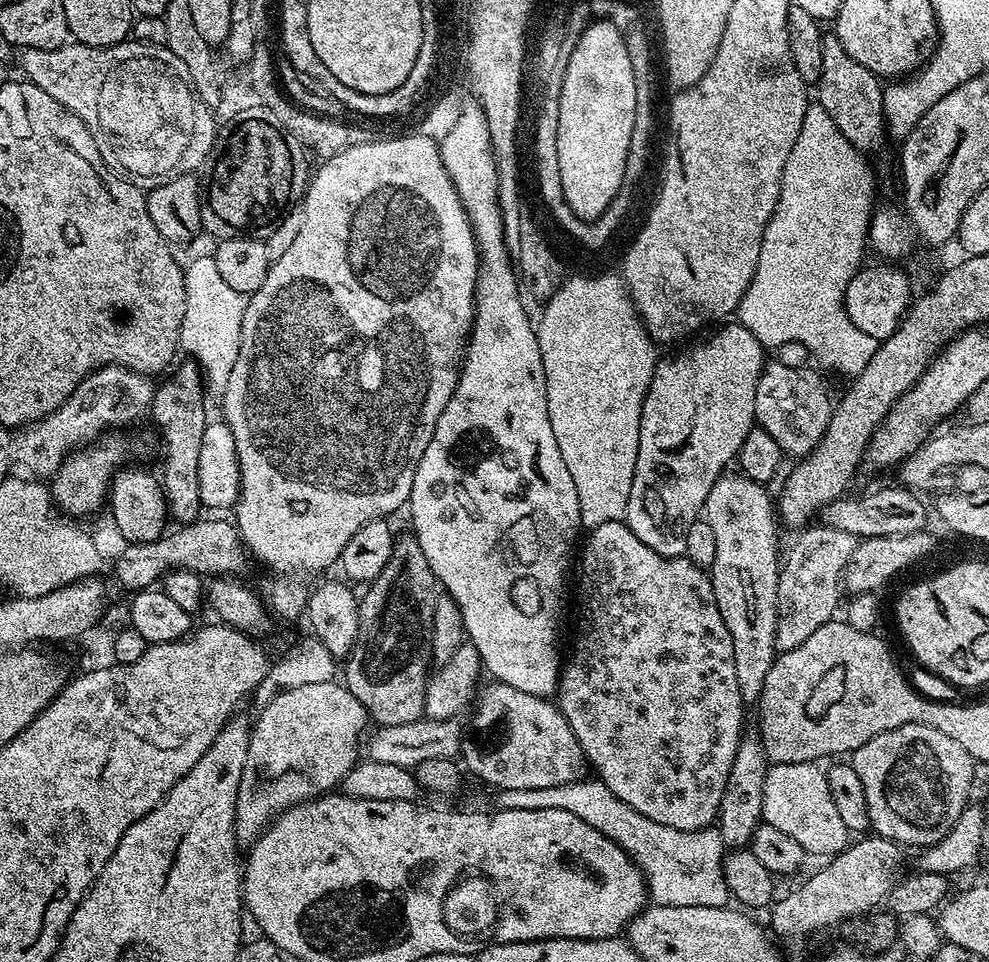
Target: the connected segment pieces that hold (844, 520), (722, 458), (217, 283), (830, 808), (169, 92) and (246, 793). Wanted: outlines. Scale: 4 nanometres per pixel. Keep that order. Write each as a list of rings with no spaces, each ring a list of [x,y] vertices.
[[[903,486],[896,488],[880,488],[877,492],[868,492],[865,496],[860,496],[857,500],[848,500],[841,498],[830,502],[819,514],[818,520],[823,527],[842,530],[857,538],[867,538],[870,536],[909,536],[915,532],[921,531],[924,524],[924,508],[920,505],[921,497],[915,491],[909,490]]]
[[[728,322],[717,330],[713,336],[705,338],[701,344],[692,344],[689,348],[684,348],[681,352],[676,352],[673,356],[657,359],[656,369],[652,375],[652,381],[648,387],[648,393],[644,399],[642,406],[642,418],[640,419],[640,441],[638,442],[638,458],[634,466],[634,482],[630,482],[630,498],[628,505],[624,511],[626,523],[630,530],[634,530],[634,534],[638,534],[638,538],[642,538],[642,542],[646,542],[646,546],[650,546],[650,550],[654,550],[663,556],[684,556],[686,550],[686,534],[690,530],[690,526],[701,515],[704,503],[706,502],[706,494],[714,486],[714,482],[723,476],[728,464],[737,459],[740,454],[740,447],[746,438],[746,434],[754,426],[756,419],[756,411],[754,410],[754,398],[756,397],[756,383],[764,370],[766,363],[765,345],[758,342],[758,338],[754,338],[754,334],[750,334],[750,330],[746,330],[746,326],[742,326],[739,322]]]
[[[200,256],[185,267],[186,314],[183,315],[181,349],[201,366],[209,395],[223,397],[230,371],[240,349],[242,318],[245,317],[248,296],[231,289],[218,272],[215,259]]]
[[[816,762],[807,764],[772,764],[764,783],[763,823],[775,826],[790,834],[794,842],[804,848],[805,853],[820,858],[831,858],[848,847],[850,833],[842,822],[834,798],[830,798],[830,786],[825,769]]]
[[[135,38],[109,48],[69,42],[54,50],[25,48],[21,56],[27,80],[46,90],[50,98],[58,98],[66,110],[78,114],[86,122],[108,167],[141,189],[151,190],[179,176],[195,173],[195,168],[209,159],[218,135],[218,120],[212,117],[213,109],[196,93],[186,62],[165,45],[146,44]]]
[[[325,678],[318,684],[305,684],[277,691],[272,701],[261,707],[258,713],[258,718],[255,717],[253,721],[246,768],[243,770],[235,806],[237,843],[246,848],[255,844],[268,825],[283,815],[286,809],[331,793],[335,789],[332,787],[335,784],[337,787],[361,759],[364,727],[370,724],[369,714],[362,702],[358,702],[358,698],[350,694],[347,686],[340,682],[335,684],[332,678]]]

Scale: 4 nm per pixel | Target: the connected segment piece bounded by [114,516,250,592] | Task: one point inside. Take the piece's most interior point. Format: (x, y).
(212, 548)

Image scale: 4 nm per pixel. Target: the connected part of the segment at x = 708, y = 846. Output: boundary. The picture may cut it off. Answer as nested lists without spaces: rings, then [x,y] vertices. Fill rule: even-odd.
[[[581,778],[572,784],[546,786],[542,790],[506,790],[495,793],[497,809],[506,810],[566,810],[582,818],[586,826],[594,826],[598,834],[606,834],[634,861],[644,876],[647,895],[653,905],[725,907],[730,893],[724,877],[726,845],[722,842],[719,827],[709,826],[698,830],[674,830],[638,814],[622,802],[599,778]]]

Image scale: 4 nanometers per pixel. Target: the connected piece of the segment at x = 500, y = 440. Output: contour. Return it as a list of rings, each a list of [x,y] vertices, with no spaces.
[[[464,106],[461,114],[458,116],[458,122],[454,125],[454,130],[447,134],[446,138],[442,138],[438,142],[440,150],[440,161],[446,170],[446,174],[452,180],[454,190],[458,194],[458,198],[462,202],[464,212],[468,216],[468,221],[472,227],[472,233],[476,239],[476,251],[480,257],[480,269],[476,275],[476,313],[472,319],[472,332],[468,336],[468,346],[464,350],[464,358],[460,366],[460,377],[456,383],[454,394],[450,398],[450,402],[446,402],[446,410],[442,410],[442,418],[438,418],[438,426],[434,426],[434,438],[430,438],[430,446],[426,446],[426,454],[422,454],[422,462],[418,462],[418,470],[414,474],[414,486],[412,487],[412,498],[410,501],[410,509],[412,508],[412,528],[416,540],[422,546],[422,554],[426,554],[426,562],[430,562],[430,571],[432,571],[438,581],[439,587],[443,589],[447,595],[451,596],[452,600],[458,606],[458,610],[462,614],[462,622],[464,623],[465,637],[475,646],[480,655],[483,664],[483,671],[492,676],[493,681],[505,684],[506,686],[514,686],[514,690],[522,690],[526,694],[534,694],[545,698],[552,698],[557,695],[558,685],[560,682],[560,670],[562,667],[562,652],[560,656],[560,615],[564,612],[564,579],[568,576],[568,563],[573,563],[574,552],[572,556],[572,547],[576,544],[576,535],[582,532],[580,522],[580,507],[578,506],[578,490],[574,486],[574,480],[570,478],[570,470],[566,470],[566,462],[562,462],[562,450],[558,450],[558,438],[554,438],[554,430],[550,426],[550,410],[546,402],[546,374],[542,366],[542,350],[538,346],[538,338],[536,337],[536,329],[533,321],[528,321],[528,312],[524,309],[524,304],[520,301],[522,297],[521,282],[518,279],[517,269],[514,267],[513,257],[510,255],[508,244],[504,241],[504,215],[500,209],[500,199],[498,198],[498,174],[496,173],[496,155],[492,153],[492,143],[490,142],[490,130],[486,122],[486,114],[483,108],[479,106]]]

